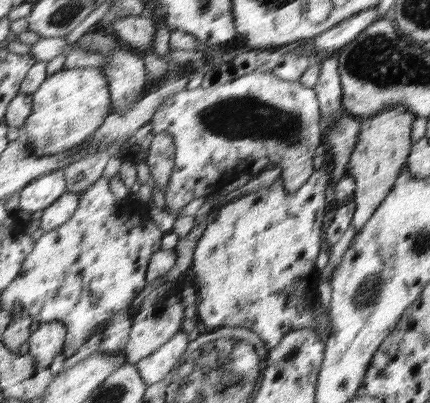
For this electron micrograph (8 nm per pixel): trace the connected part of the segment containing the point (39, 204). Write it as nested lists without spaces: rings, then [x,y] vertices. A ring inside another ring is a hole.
[[[54,171],[31,182],[21,191],[19,210],[38,212],[50,209],[69,191],[65,171]]]

